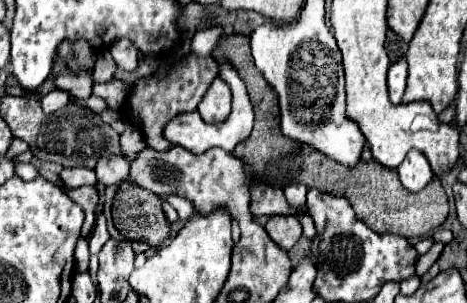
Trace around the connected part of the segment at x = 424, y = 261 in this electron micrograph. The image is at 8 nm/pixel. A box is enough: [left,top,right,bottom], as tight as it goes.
[415,243,443,277]

